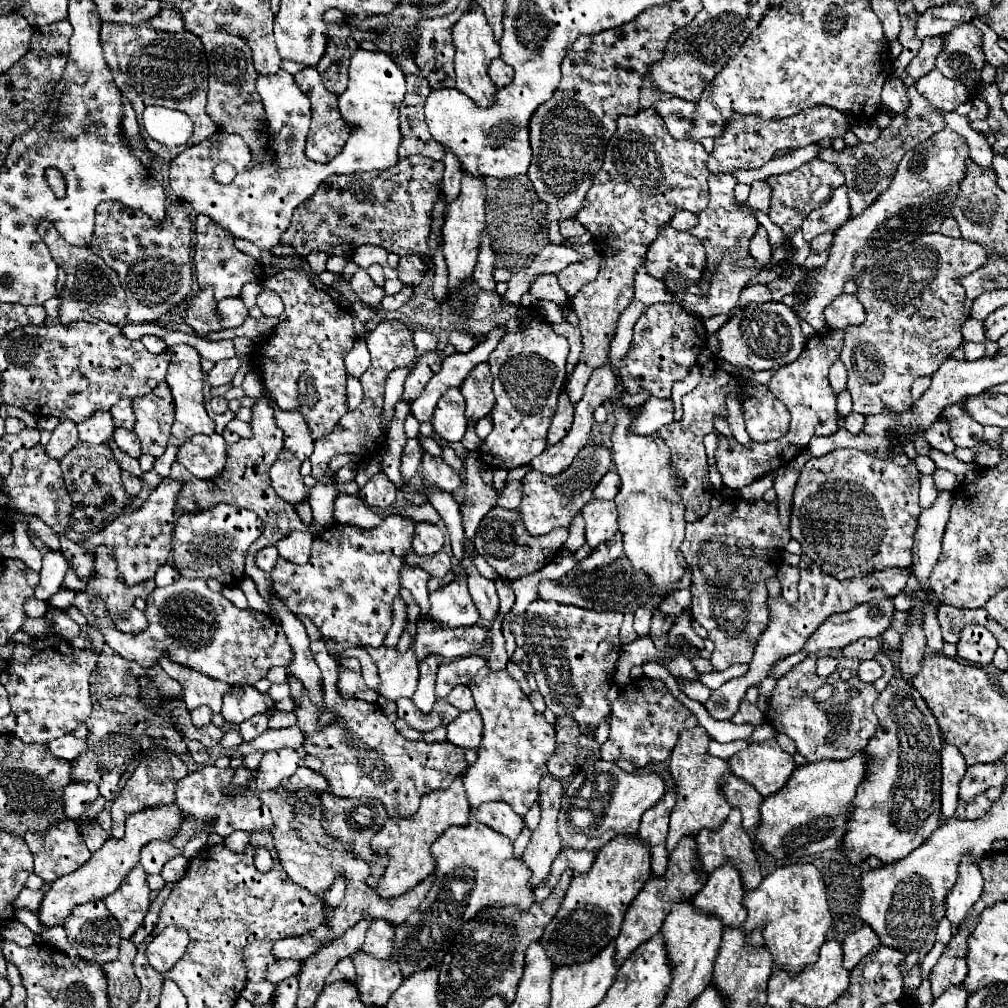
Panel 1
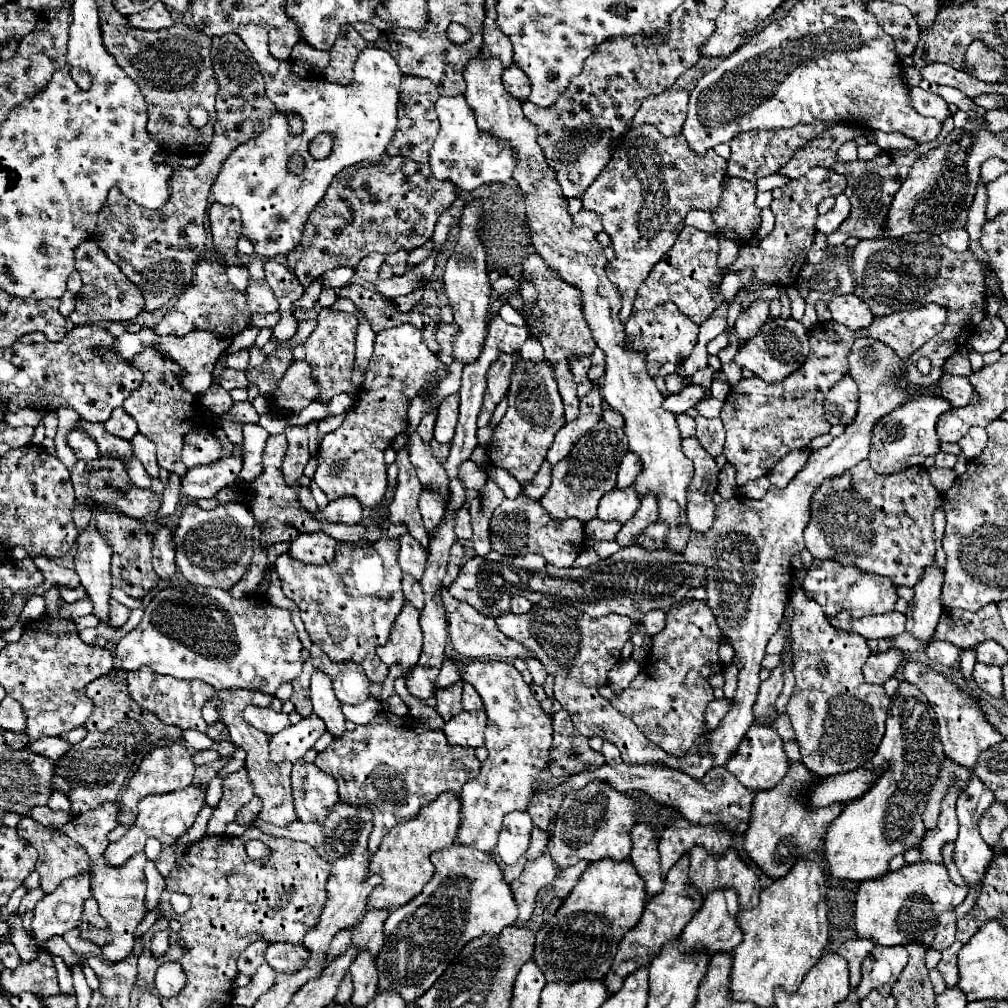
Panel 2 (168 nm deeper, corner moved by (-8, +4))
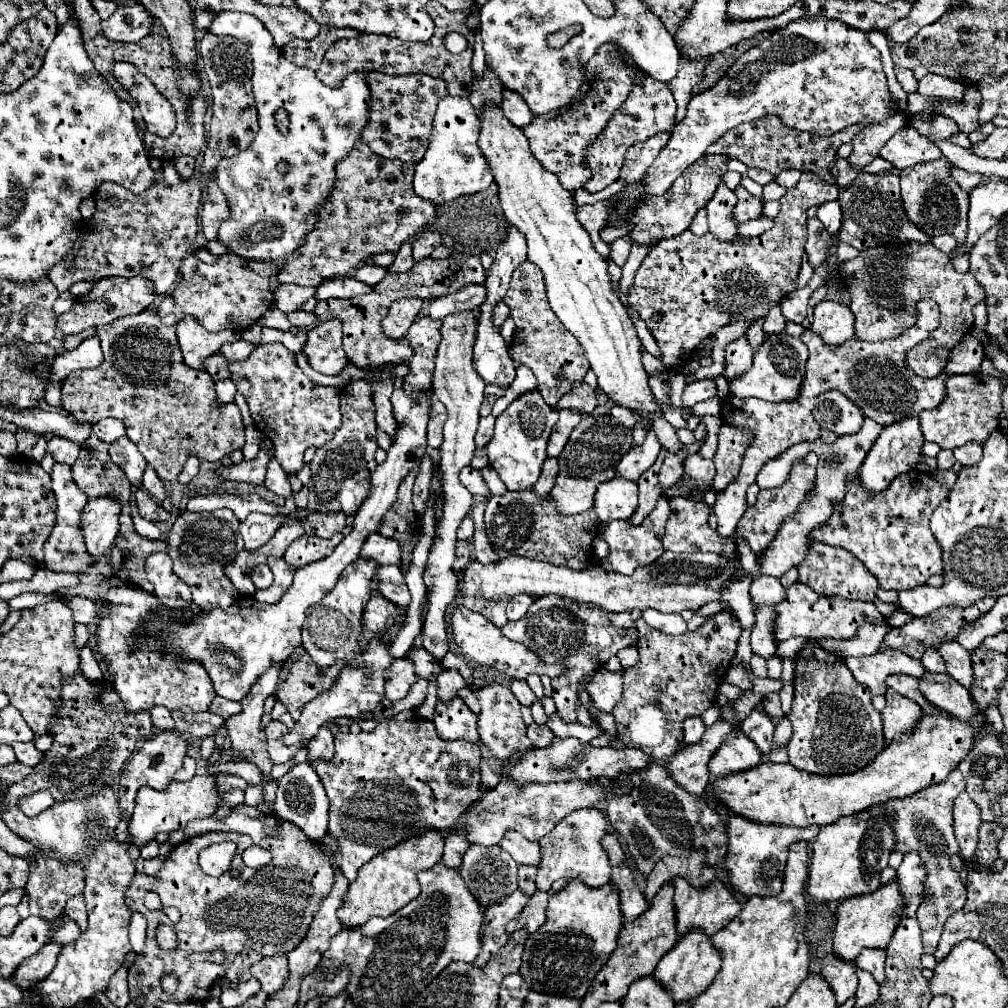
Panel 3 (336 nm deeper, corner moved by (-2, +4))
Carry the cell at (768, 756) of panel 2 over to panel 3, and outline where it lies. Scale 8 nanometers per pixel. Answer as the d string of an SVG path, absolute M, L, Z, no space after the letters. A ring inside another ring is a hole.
M738 727L724 737L722 745L708 761L708 771L710 777L726 777L756 767L758 763L762 763L760 751L754 743L750 743L750 739L746 739L746 735L742 735L742 729Z

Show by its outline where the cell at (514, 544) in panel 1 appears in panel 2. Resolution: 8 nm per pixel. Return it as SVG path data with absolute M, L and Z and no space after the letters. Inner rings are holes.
M520 495L516 499L504 499L490 521L490 541L492 549L502 555L526 555L526 553L538 553L548 563L556 567L570 567L578 553L584 549L584 525L576 519L566 519L564 523L556 523L544 515L544 509L540 509L538 501L528 499L526 495Z

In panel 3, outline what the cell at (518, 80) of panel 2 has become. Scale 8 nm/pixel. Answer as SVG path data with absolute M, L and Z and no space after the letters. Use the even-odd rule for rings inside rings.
M502 91L502 111L506 115L506 119L514 125L524 129L526 125L530 125L534 121L534 113L526 107L526 103L522 103L522 99L518 99L518 95L514 95L514 91Z

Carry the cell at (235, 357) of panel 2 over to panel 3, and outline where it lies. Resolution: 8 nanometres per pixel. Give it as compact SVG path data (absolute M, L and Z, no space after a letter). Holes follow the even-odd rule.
M240 339L240 341L234 341L234 343L224 343L220 351L228 359L228 363L232 363L232 361L246 359L254 351L254 345L248 343L248 341L244 341L244 339Z

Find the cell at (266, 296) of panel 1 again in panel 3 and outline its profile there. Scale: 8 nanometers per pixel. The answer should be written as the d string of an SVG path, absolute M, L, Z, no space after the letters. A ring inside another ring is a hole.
M234 253L222 255L214 265L200 261L196 255L188 255L182 261L176 283L178 285L170 289L156 307L156 313L166 325L176 325L186 315L192 315L208 331L220 329L242 331L260 321L262 315L274 303L270 279L256 275L252 269L248 269L248 261Z

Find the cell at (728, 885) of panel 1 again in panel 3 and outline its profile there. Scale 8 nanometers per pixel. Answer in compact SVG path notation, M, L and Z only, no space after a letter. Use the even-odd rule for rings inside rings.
M690 931L688 935L682 937L682 941L678 941L674 945L672 951L668 951L662 961L658 963L656 971L652 973L652 977L662 983L662 987L666 987L666 991L670 993L670 997L674 999L674 1003L684 1003L684 1001L692 1001L698 995L702 995L708 985L712 983L712 979L716 977L718 969L722 965L722 957L720 953L712 947L710 937L702 935L700 931Z

